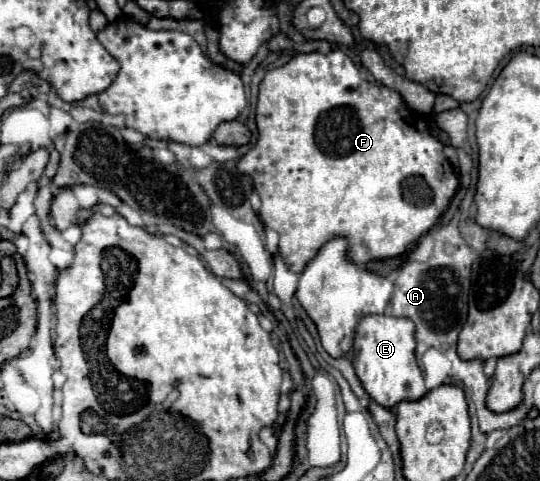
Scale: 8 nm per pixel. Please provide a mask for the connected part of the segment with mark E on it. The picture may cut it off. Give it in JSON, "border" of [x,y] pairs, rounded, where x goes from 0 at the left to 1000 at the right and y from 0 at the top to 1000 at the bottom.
{"border":[[[683,655],[665,667],[650,755],[683,825],[717,850],[743,834],[772,834],[791,817],[783,775],[769,751],[769,676],[757,663]]]}

